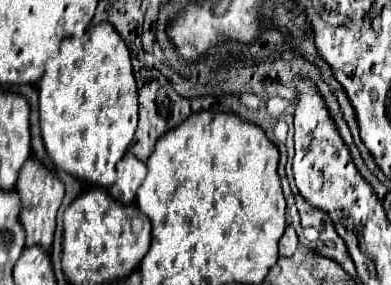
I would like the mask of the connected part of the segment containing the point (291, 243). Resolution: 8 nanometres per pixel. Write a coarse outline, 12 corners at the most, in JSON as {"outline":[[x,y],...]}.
{"outline":[[287,225],[281,241],[279,255],[293,255],[299,241],[291,225]]}

